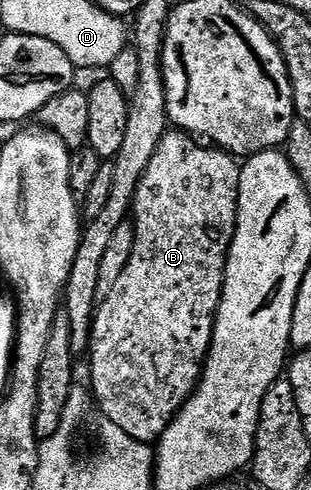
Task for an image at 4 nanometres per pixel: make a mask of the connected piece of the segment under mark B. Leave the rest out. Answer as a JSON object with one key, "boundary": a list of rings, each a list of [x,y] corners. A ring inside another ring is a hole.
{"boundary":[[[174,128],[160,140],[160,148],[156,152],[156,156],[152,156],[152,162],[148,164],[148,168],[134,192],[134,203],[132,205],[134,250],[130,254],[128,268],[124,268],[120,280],[116,280],[116,284],[112,284],[109,292],[97,303],[93,316],[94,327],[90,329],[90,349],[88,351],[93,401],[96,403],[97,409],[98,406],[102,409],[103,415],[101,417],[107,422],[116,424],[116,428],[120,428],[123,432],[128,432],[128,436],[132,436],[132,440],[147,444],[157,443],[182,403],[190,397],[201,375],[206,353],[210,351],[210,341],[214,335],[214,321],[218,315],[218,305],[222,299],[222,285],[226,275],[226,253],[230,250],[230,245],[234,239],[234,229],[238,223],[239,180],[239,163],[225,150],[211,148],[199,141],[197,137]]]}

